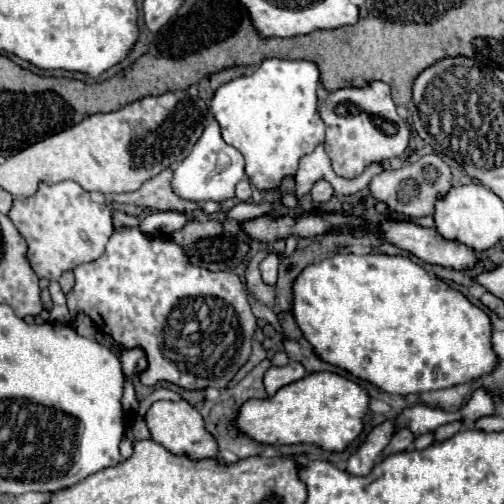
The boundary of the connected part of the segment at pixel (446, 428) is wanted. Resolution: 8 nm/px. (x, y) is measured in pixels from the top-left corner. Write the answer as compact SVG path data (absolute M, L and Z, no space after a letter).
M458 420L439 427L435 432L436 442L446 440L458 433L463 428L463 421Z

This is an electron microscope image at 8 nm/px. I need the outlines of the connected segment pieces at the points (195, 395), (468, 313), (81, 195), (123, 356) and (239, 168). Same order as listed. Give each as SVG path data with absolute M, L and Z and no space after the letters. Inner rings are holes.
M160 382L158 386L166 386L166 388L178 392L178 394L180 394L188 404L192 404L192 406L196 406L196 404L200 404L200 402L204 400L204 392L200 392L200 390L184 390L184 388L178 388L178 386L174 386L174 384L166 384L166 382Z
M336 254L306 266L294 280L292 294L294 320L316 356L388 394L404 396L444 390L480 378L496 366L498 358L490 342L492 326L488 314L406 256Z
M38 182L36 194L14 200L8 218L26 240L26 258L38 278L58 280L64 272L74 270L84 262L94 262L104 254L104 246L112 236L112 212L106 204L90 200L88 192L76 182L46 184Z
M133 348L133 349L123 349L119 355L121 363L122 363L122 370L125 377L129 377L136 366L137 359L140 359L144 354L142 354L142 350L140 348Z
M210 122L206 126L206 130L202 132L200 140L196 142L196 146L192 148L192 152L188 154L188 158L184 158L178 168L174 170L174 180L172 180L172 188L178 196L186 198L186 200L194 200L194 202L206 202L206 200L216 200L216 202L224 202L228 198L234 196L234 186L244 178L244 156L228 146L222 136L220 136L220 128L216 122Z

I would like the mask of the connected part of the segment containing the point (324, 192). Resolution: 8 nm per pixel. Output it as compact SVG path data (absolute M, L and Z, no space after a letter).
M320 180L320 182L316 182L314 186L312 186L312 198L316 200L316 202L324 202L324 200L328 200L332 194L334 194L334 190L332 190L332 186L326 182L326 180Z

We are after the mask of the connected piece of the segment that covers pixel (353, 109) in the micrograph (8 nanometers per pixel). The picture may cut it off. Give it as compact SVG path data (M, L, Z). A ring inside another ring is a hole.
M370 82L368 86L362 86L362 88L340 88L336 92L330 92L328 98L318 106L318 112L322 122L326 124L326 142L324 142L326 154L332 160L334 172L342 178L356 178L370 164L396 158L408 148L410 130L406 122L398 116L396 104L390 98L390 88L384 82Z

